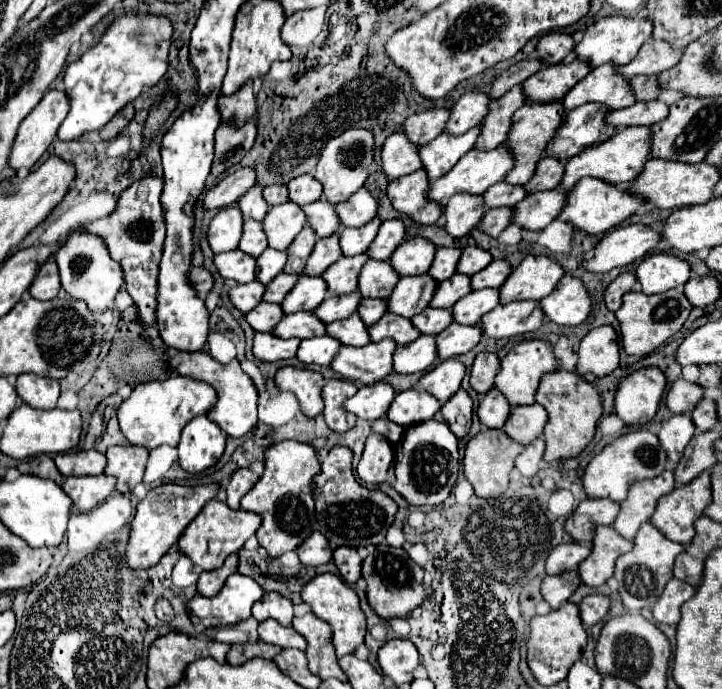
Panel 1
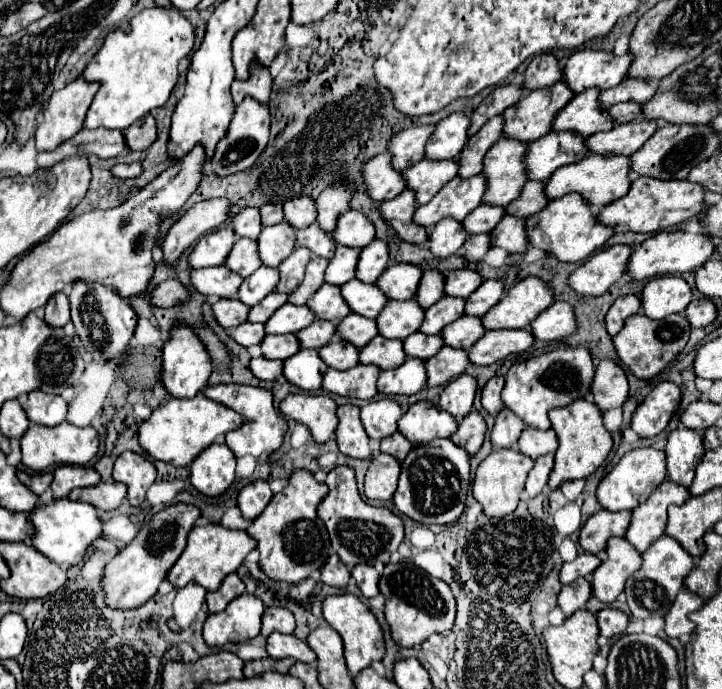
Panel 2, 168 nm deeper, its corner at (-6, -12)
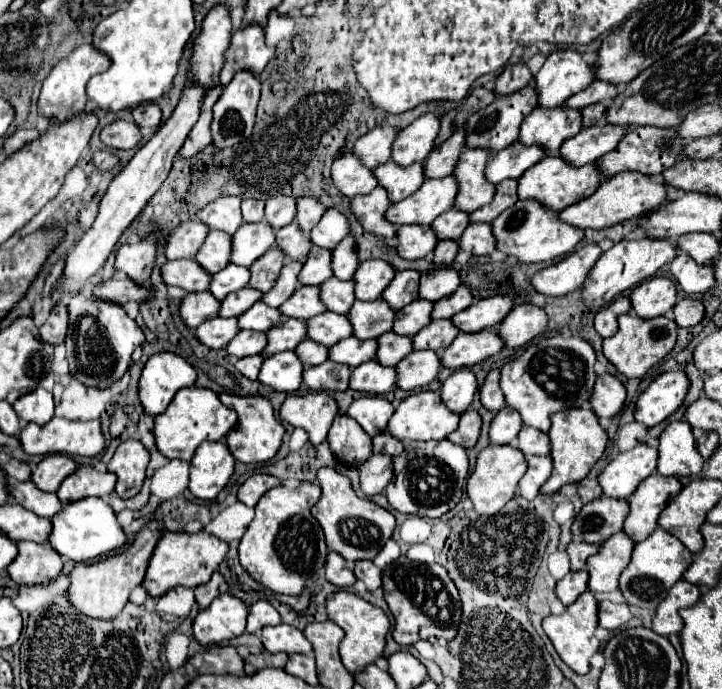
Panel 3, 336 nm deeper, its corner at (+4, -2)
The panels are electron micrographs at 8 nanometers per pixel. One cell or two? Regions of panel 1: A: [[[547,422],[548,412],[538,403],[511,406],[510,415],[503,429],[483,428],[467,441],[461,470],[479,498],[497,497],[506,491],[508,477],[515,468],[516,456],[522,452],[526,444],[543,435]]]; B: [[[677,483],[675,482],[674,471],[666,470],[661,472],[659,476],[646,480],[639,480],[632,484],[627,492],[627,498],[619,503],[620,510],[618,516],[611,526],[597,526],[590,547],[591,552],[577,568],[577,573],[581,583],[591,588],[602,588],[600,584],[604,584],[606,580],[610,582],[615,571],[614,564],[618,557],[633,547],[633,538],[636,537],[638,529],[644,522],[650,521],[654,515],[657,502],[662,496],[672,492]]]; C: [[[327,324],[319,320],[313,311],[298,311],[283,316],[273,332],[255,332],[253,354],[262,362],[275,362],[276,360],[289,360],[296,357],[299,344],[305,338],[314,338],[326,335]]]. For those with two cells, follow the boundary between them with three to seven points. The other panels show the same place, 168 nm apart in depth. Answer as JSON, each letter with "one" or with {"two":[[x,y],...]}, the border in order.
{"A":{"two":[[503,428],[516,441],[524,445]]},"B":{"two":[[611,527],[622,535],[632,541]]},"C":{"two":[[272,334],[283,338],[295,336],[302,339]]}}

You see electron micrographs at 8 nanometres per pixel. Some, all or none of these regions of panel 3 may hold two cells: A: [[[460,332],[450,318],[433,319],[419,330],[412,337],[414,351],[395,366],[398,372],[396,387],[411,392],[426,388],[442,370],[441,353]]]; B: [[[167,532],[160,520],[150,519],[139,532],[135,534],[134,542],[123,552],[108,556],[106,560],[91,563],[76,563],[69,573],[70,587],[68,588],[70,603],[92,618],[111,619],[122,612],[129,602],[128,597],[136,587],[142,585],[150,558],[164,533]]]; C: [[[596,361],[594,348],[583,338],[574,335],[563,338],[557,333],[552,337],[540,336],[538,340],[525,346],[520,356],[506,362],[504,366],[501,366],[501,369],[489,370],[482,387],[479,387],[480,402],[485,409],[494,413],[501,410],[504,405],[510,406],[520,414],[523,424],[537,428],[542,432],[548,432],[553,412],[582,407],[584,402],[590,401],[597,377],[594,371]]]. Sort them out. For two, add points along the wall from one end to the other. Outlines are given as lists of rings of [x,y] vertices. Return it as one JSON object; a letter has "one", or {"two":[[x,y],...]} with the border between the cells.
{"A":{"two":[[414,351],[416,349],[433,349],[440,355]]},"B":"one","C":{"two":[[499,369],[498,385],[503,393],[506,404]]}}

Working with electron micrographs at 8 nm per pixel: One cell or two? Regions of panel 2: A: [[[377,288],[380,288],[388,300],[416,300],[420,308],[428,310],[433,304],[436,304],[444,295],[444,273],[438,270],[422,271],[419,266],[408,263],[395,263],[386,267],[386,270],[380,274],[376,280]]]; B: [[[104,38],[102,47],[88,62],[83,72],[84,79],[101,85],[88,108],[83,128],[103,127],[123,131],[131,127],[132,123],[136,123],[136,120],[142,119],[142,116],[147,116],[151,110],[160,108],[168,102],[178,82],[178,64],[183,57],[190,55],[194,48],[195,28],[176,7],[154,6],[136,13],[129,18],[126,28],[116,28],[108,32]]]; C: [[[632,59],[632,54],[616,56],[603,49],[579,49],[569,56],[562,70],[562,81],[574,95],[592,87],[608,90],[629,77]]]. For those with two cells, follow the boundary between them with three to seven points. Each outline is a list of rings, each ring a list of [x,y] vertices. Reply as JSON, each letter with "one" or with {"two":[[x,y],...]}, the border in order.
{"A":{"two":[[423,271],[419,277],[415,293],[412,296],[413,298]]},"B":"one","C":"one"}

